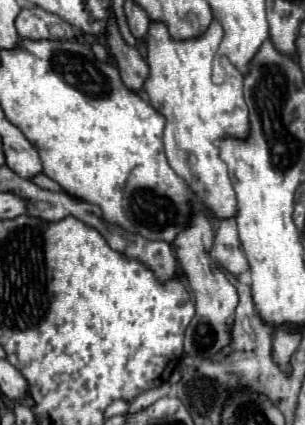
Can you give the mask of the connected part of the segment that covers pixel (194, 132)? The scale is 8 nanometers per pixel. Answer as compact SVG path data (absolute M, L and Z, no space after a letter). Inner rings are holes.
M216 18L210 22L204 34L186 40L172 38L164 22L152 20L146 34L146 62L150 76L144 82L148 102L166 118L164 148L170 168L184 182L188 182L188 188L218 218L236 216L236 196L228 178L228 168L220 160L214 142L224 134L234 134L236 138L246 138L248 134L248 106L242 96L244 76L226 56L222 56L220 62L226 78L222 84L212 80L212 62L218 54L222 36L222 24Z

